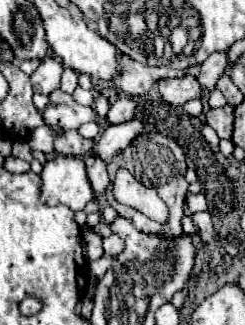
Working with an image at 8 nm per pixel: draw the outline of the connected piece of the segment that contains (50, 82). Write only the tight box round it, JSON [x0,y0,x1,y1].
[30,57,64,95]

